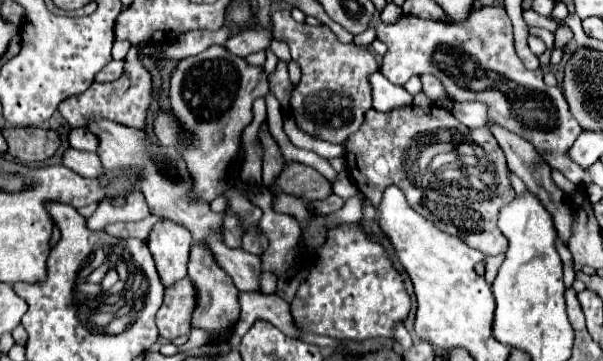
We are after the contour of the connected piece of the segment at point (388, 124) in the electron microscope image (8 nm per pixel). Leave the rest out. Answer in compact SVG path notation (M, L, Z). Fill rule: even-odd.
M398 107L386 113L378 113L374 109L366 111L364 115L364 123L362 127L346 141L346 171L348 175L352 173L354 183L358 185L358 189L368 197L368 201L376 207L382 199L382 193L388 185L398 185L410 207L414 211L418 211L422 217L434 221L442 231L462 237L462 241L466 241L472 249L482 251L484 255L500 255L506 253L508 249L508 239L502 235L502 231L498 229L498 211L500 207L504 207L504 203L512 201L516 197L510 179L508 179L508 167L506 167L506 159L504 159L504 151L500 149L500 145L496 143L494 135L488 131L488 127L480 127L476 129L476 145L478 151L482 151L482 155L476 153L474 157L474 171L466 171L466 167L448 167L446 171L418 171L420 165L416 165L416 155L418 155L418 147L416 141L420 137L428 137L430 131L438 131L438 107Z

